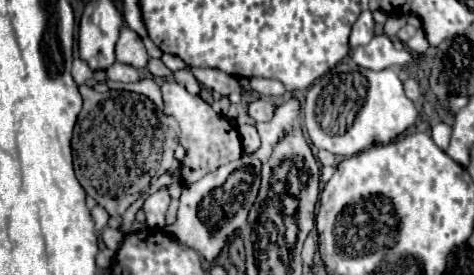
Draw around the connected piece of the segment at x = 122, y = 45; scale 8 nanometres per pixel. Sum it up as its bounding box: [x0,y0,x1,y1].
[116,26,148,70]

